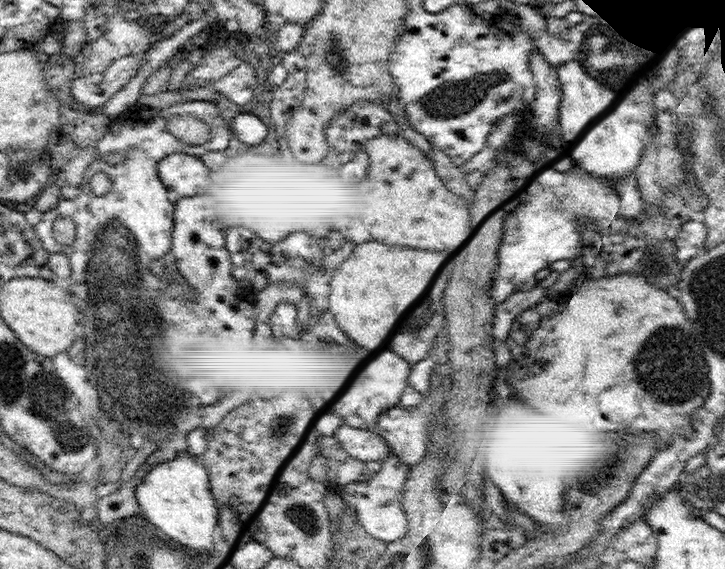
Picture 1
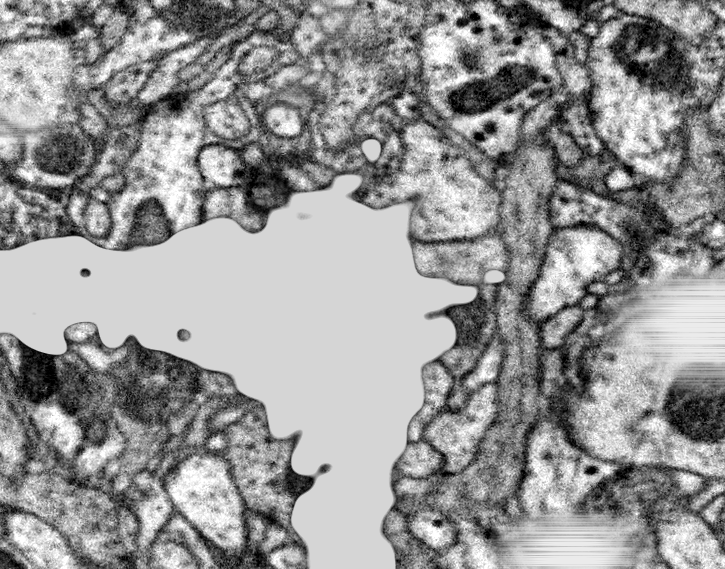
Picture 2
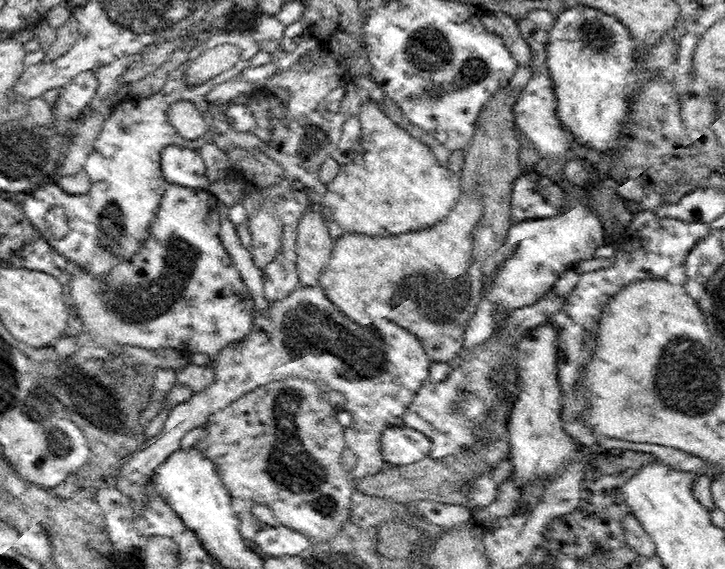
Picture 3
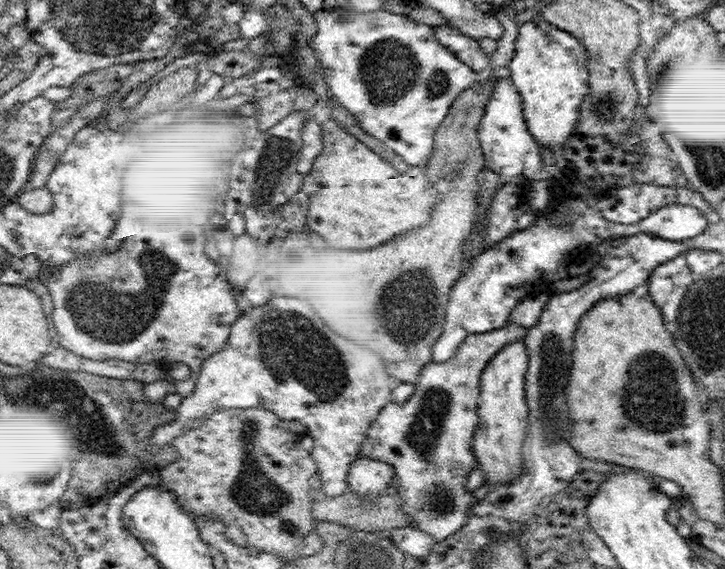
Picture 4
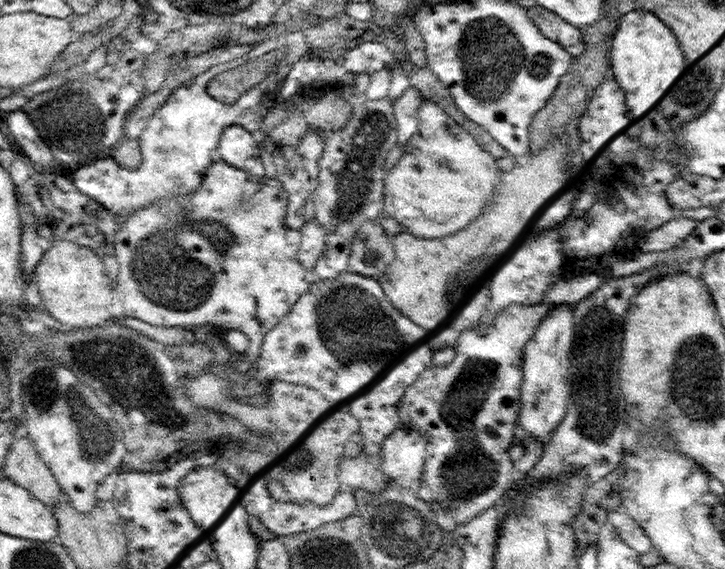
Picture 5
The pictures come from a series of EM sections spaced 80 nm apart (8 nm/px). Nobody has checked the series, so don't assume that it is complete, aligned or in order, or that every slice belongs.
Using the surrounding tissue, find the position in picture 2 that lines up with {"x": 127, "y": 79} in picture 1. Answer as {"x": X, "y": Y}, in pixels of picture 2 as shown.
{"x": 165, "y": 69}

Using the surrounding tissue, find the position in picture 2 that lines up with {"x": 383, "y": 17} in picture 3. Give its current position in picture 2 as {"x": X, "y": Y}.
{"x": 430, "y": 23}

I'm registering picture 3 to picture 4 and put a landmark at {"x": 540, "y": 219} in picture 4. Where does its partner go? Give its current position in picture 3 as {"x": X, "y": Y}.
{"x": 559, "y": 209}

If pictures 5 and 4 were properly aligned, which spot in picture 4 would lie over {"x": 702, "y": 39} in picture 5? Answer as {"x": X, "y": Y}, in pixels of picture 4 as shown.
{"x": 601, "y": 42}

